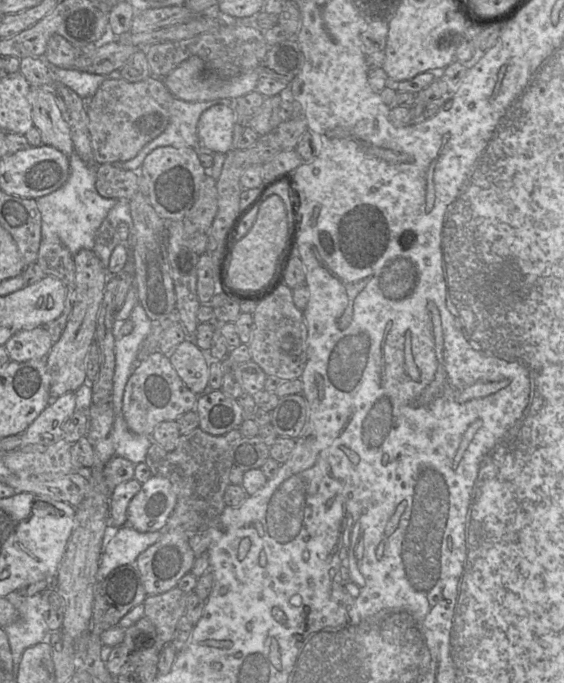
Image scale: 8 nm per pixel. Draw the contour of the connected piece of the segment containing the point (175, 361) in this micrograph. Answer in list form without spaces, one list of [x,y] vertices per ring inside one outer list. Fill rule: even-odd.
[[[187,338],[172,350],[169,360],[184,384],[201,395],[208,385],[209,364],[213,361],[209,351],[202,351],[193,338]]]

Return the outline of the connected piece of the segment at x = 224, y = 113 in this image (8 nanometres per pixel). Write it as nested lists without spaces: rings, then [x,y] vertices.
[[[217,104],[206,109],[197,124],[200,146],[212,153],[227,154],[232,150],[235,111]]]

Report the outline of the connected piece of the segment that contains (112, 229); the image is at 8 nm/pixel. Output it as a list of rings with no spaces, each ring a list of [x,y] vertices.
[[[74,151],[69,156],[70,174],[67,181],[56,191],[36,199],[41,213],[41,237],[50,242],[62,243],[73,255],[82,249],[93,250],[107,270],[114,248],[121,242],[117,233],[120,222],[133,223],[129,200],[104,198],[96,190],[95,167],[84,162]]]

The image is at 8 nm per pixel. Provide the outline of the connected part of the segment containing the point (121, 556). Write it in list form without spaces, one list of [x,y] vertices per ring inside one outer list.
[[[129,525],[120,527],[100,558],[97,582],[117,567],[136,563],[138,556],[157,542],[161,535],[162,531],[143,533]]]

